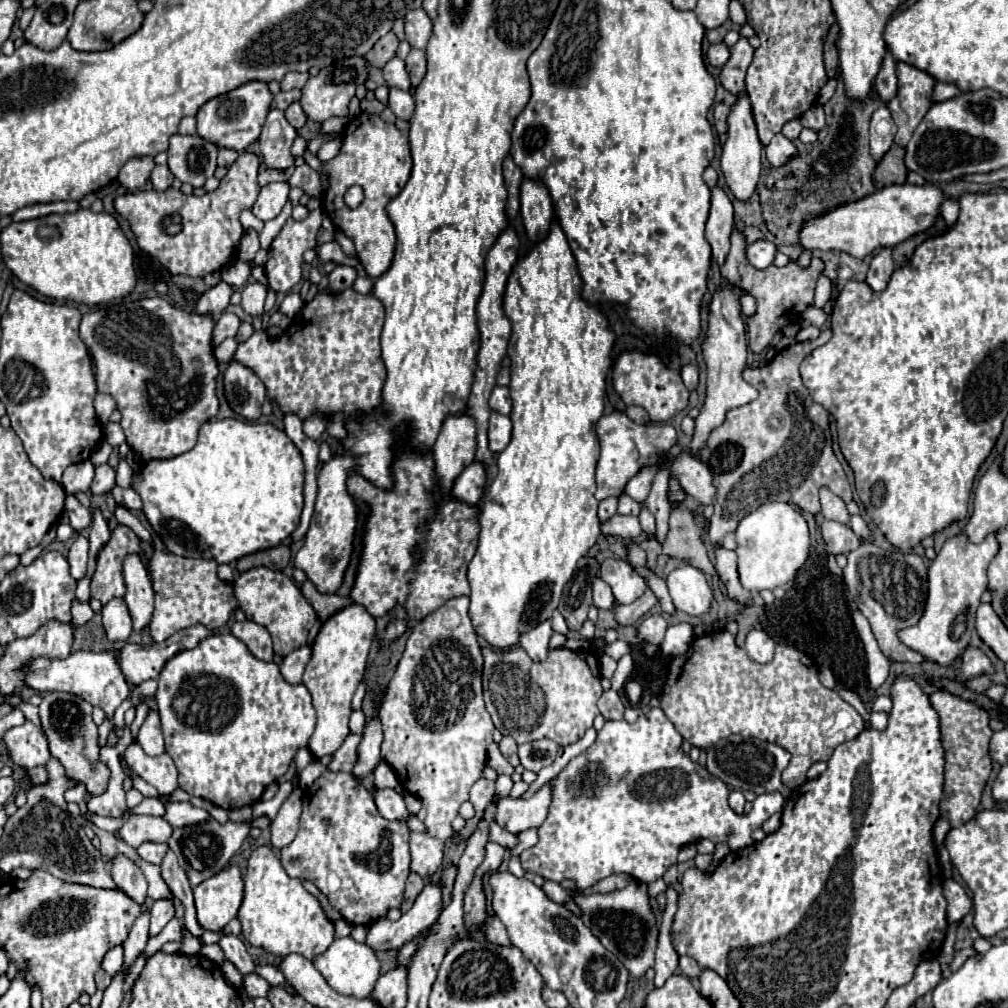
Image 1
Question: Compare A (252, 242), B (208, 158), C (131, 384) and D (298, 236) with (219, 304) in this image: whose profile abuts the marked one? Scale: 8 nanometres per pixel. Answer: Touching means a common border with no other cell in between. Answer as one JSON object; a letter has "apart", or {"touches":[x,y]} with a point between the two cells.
{"A":"apart","B":"apart","C":{"touches":[203,314]},"D":"apart"}

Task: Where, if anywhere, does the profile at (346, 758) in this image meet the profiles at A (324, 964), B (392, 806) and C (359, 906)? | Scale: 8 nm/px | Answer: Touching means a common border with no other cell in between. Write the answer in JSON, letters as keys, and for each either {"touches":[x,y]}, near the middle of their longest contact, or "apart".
{"A":"apart","B":"apart","C":{"touches":[338,770]}}

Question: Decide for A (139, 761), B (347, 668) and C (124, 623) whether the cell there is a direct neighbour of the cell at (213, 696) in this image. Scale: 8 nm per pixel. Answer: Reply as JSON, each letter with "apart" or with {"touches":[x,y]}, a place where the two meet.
{"A":{"touches":[175,766]},"B":{"touches":[314,709]},"C":"apart"}

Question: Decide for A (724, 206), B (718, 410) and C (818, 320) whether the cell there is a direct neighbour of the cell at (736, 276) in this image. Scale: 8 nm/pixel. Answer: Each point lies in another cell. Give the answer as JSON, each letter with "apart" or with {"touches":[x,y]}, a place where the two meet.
{"A":{"touches":[729,248]},"B":{"touches":[746,334]},"C":{"touches":[804,310]}}

